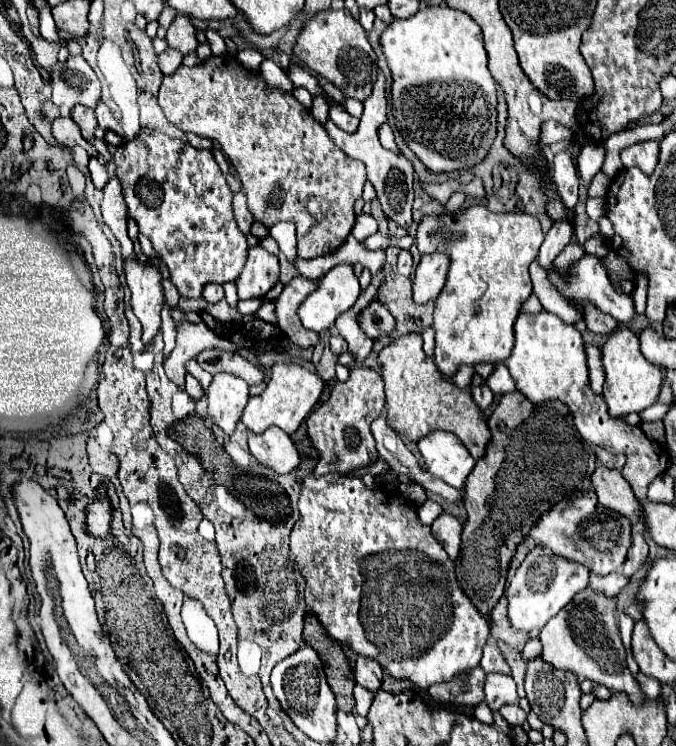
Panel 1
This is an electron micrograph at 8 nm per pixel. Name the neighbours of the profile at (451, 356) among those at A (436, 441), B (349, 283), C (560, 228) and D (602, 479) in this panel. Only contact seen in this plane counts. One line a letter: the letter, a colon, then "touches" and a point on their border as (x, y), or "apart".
A: apart
B: apart
C: touches (540, 246)
D: apart

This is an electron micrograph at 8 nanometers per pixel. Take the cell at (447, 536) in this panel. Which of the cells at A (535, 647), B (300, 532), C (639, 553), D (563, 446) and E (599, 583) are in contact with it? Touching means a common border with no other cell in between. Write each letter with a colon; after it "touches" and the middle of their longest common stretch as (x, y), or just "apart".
A: apart
B: touches (440, 544)
C: apart
D: touches (460, 539)
E: apart

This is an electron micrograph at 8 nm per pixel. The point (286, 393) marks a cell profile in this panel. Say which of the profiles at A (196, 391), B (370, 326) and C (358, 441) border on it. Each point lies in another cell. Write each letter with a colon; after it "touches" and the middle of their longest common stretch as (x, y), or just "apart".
A: apart
B: apart
C: touches (310, 413)

